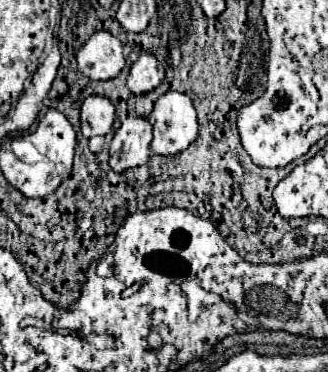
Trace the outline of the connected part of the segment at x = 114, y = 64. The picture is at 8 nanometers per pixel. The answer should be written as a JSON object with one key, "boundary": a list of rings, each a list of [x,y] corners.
{"boundary":[[[96,31],[76,55],[78,69],[96,81],[116,77],[124,67],[122,43],[108,31]]]}

